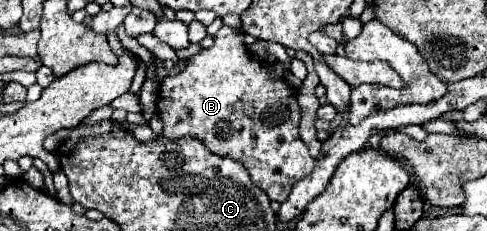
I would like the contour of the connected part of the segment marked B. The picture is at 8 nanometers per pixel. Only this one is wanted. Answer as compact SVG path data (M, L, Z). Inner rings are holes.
M222 25L222 29L214 35L214 45L210 49L188 59L186 69L178 75L162 79L158 91L158 117L164 123L162 135L166 139L198 137L212 153L222 153L224 157L242 161L254 185L258 185L272 201L284 203L294 183L314 169L314 159L298 135L300 105L296 95L298 91L286 85L284 79L274 79L270 75L270 63L266 59L260 61L258 57L250 57L242 29Z

